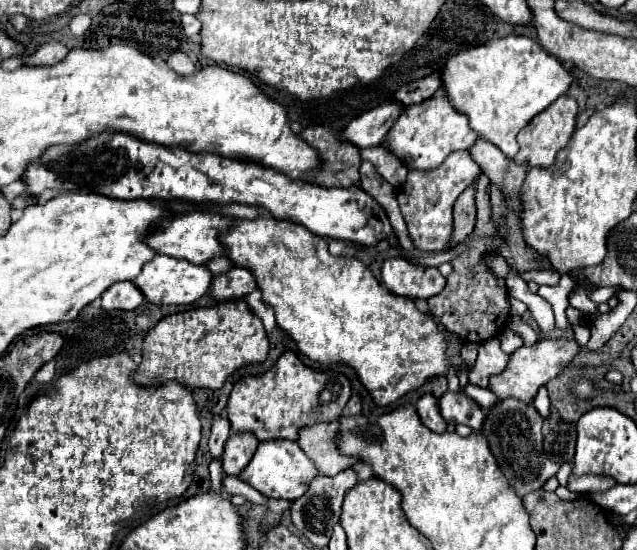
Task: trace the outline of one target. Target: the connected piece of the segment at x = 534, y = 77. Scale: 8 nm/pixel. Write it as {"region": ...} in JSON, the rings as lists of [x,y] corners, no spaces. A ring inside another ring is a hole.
{"region":[[[508,35],[460,51],[444,63],[442,73],[434,73],[420,81],[404,85],[390,99],[400,101],[404,107],[410,107],[430,99],[442,85],[446,99],[456,107],[458,113],[468,117],[468,125],[478,133],[478,137],[494,143],[508,159],[514,159],[518,153],[518,131],[524,129],[560,95],[564,95],[570,83],[572,75],[562,67],[562,61],[548,55],[530,37]]]}

